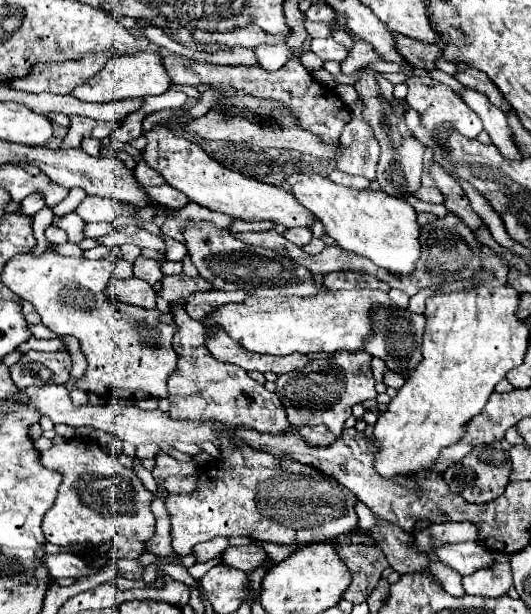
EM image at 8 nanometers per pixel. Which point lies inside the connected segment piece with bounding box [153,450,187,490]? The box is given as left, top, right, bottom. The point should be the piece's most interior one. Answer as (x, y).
(164, 465)

